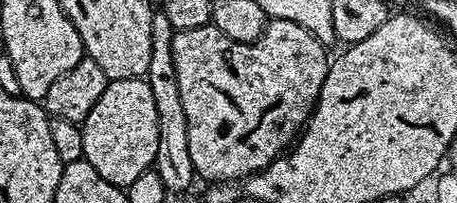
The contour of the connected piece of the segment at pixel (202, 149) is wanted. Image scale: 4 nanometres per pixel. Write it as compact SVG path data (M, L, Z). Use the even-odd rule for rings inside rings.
M271 19L266 28L260 34L258 40L251 44L241 44L232 38L228 38L219 28L213 24L205 24L196 30L184 30L175 32L172 38L172 58L176 66L176 82L180 86L180 102L184 102L184 118L188 118L188 154L192 154L192 166L199 177L210 182L234 182L230 180L245 181L247 176L255 176L260 170L264 170L273 160L277 160L295 143L296 137L301 133L305 123L310 119L318 95L324 86L324 78L330 69L330 60L326 56L327 49L304 26L287 20Z

